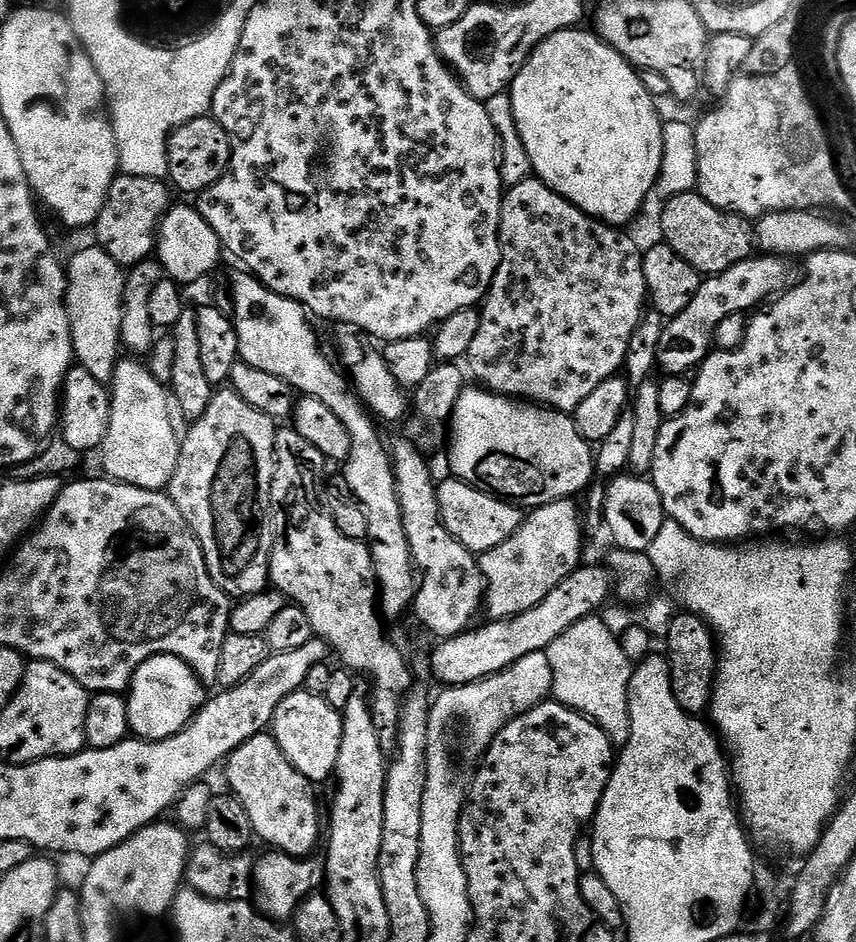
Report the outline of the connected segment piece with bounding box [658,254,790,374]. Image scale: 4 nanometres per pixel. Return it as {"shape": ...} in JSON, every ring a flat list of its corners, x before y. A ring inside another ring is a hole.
{"shape":[[756,254,738,262,738,266,730,266,730,270,707,277,701,283,698,294,690,298,690,306,667,321,661,338,659,367,664,367,663,371,668,374,684,374,689,371,687,368,695,369,703,364,708,353,713,351,712,339,723,320,739,312,751,313,789,287,788,264,787,259,779,256]]}

